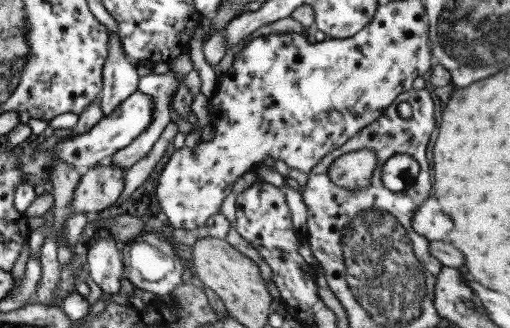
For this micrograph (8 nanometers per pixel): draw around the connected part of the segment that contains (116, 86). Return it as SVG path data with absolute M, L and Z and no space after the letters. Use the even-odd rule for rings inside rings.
M107 29L107 32L107 59L101 72L102 97L99 97L98 105L103 117L109 116L127 96L137 91L138 79L135 65L131 65L123 56L118 34L112 29Z

